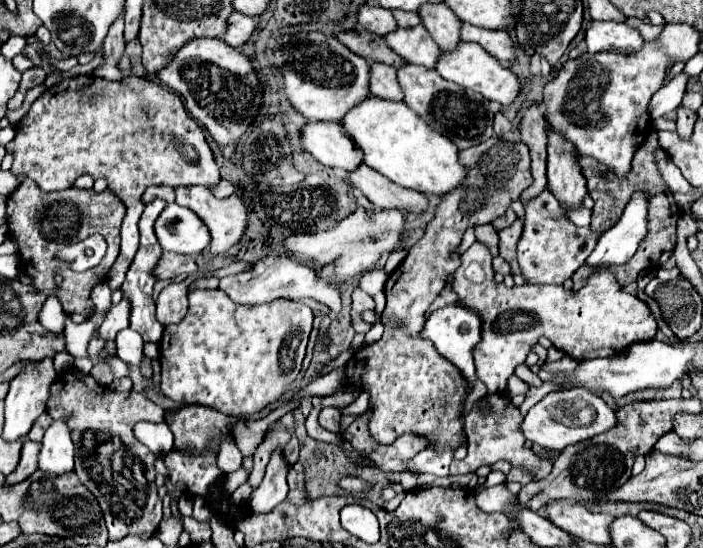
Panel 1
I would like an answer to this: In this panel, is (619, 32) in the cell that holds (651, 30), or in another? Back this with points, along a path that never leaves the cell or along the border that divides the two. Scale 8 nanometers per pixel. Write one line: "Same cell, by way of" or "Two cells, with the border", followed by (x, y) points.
Two cells, with the border (625, 22), (629, 27), (639, 30), (644, 41)

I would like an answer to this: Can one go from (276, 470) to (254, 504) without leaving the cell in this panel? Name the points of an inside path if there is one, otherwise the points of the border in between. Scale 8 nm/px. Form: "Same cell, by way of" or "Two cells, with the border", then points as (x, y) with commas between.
Same cell, by way of (269, 475)

